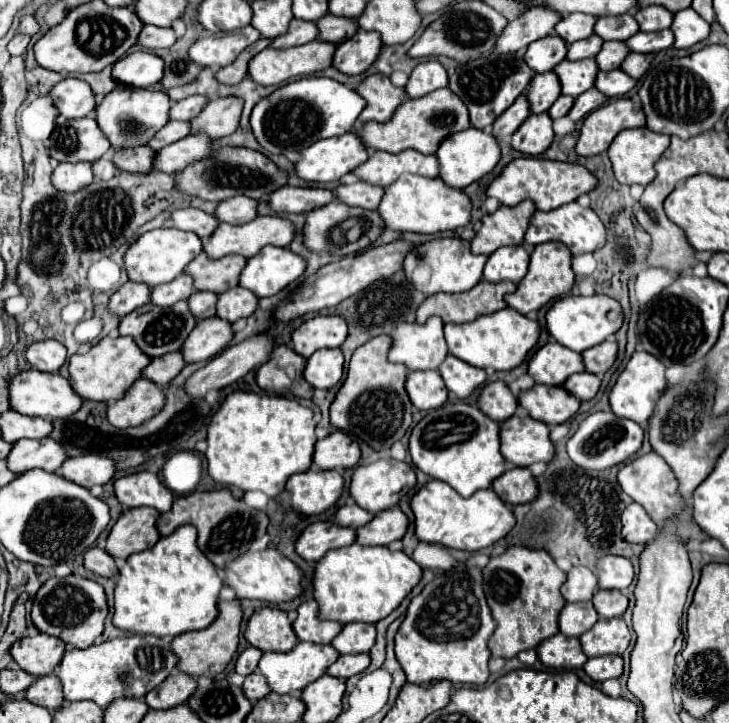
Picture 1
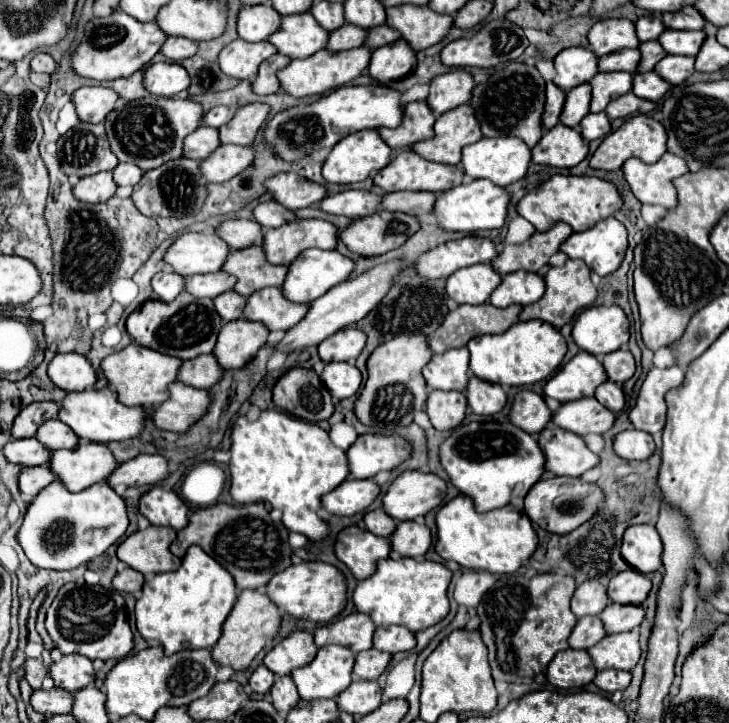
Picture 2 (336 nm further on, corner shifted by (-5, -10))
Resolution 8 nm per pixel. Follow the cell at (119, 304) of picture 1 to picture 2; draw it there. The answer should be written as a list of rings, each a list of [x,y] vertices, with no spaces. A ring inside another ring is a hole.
[[[159,272],[153,278],[153,292],[155,298],[163,300],[163,302],[171,302],[175,300],[185,288],[185,276],[177,276],[177,272]]]

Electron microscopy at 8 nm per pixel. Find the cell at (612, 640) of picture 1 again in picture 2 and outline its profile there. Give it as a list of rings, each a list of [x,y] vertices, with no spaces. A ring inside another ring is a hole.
[[[635,628],[623,634],[609,634],[593,648],[589,648],[589,654],[597,670],[607,670],[607,668],[633,670],[641,658],[639,630]]]

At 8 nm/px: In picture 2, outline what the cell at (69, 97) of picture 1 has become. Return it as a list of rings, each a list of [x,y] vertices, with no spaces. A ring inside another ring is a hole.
[[[85,86],[75,90],[73,104],[77,108],[77,114],[83,122],[99,124],[105,120],[105,116],[115,108],[117,92],[105,86]]]

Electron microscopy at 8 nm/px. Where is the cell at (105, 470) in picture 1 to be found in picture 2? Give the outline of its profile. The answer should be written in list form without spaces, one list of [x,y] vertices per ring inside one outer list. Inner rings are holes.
[[[143,454],[123,462],[107,480],[109,486],[147,486],[157,484],[169,476],[169,462],[159,454]]]

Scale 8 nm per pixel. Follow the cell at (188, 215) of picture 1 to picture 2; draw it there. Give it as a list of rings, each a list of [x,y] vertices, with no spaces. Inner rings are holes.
[[[227,220],[217,228],[217,234],[231,250],[263,244],[263,226],[255,224],[255,220]]]

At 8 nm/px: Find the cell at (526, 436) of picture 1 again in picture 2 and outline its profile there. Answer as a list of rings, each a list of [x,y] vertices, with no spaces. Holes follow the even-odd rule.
[[[547,426],[537,440],[547,456],[545,468],[555,476],[581,476],[599,464],[599,456],[587,448],[581,436],[559,426]]]

